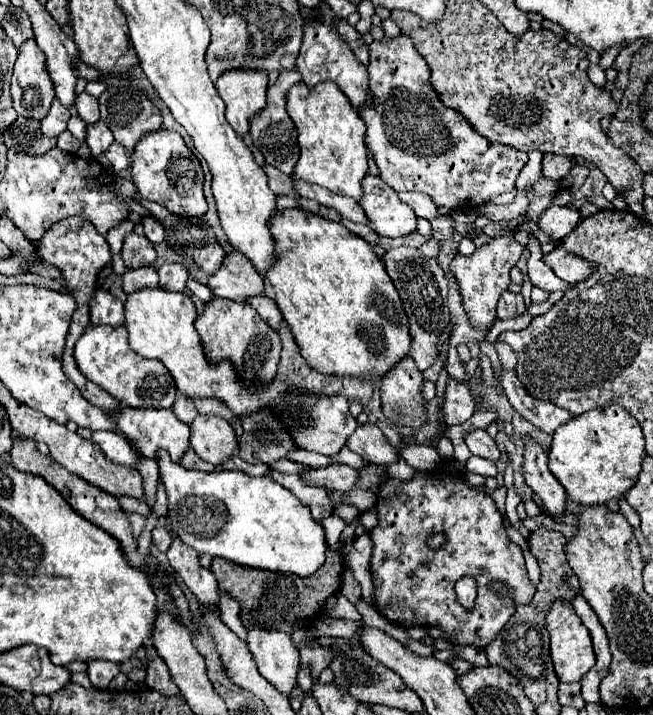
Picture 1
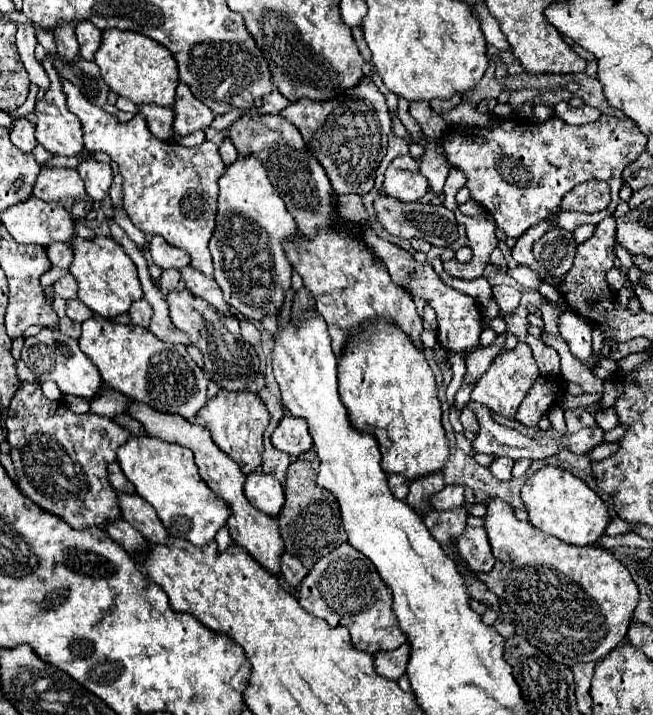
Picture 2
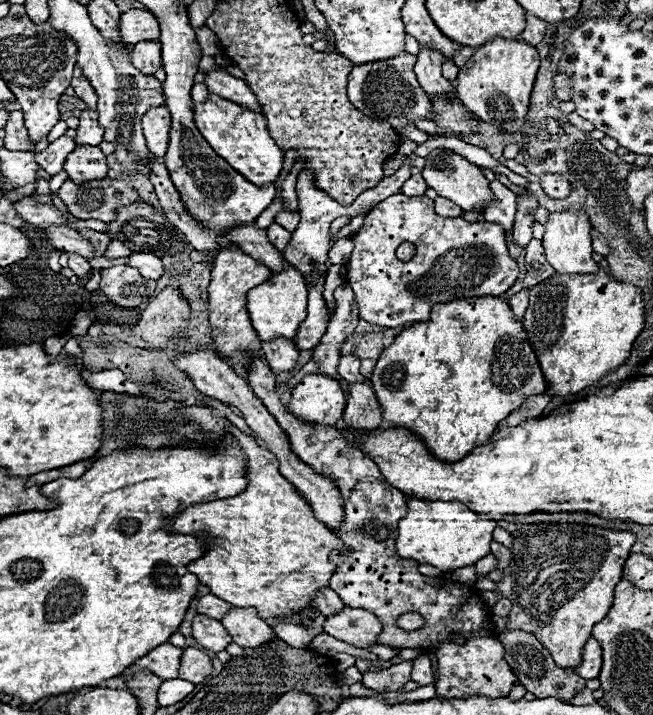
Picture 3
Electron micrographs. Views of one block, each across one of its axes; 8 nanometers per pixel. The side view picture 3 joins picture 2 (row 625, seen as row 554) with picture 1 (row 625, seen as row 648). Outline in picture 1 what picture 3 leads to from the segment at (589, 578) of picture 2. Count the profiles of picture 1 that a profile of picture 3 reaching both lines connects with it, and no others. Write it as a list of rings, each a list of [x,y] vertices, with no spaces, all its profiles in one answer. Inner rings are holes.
[[[556,602],[550,614],[546,616],[546,626],[550,632],[550,656],[554,662],[554,670],[560,682],[578,682],[582,676],[594,666],[594,652],[592,652],[592,638],[590,632],[584,628],[576,612],[572,610],[570,602]]]

